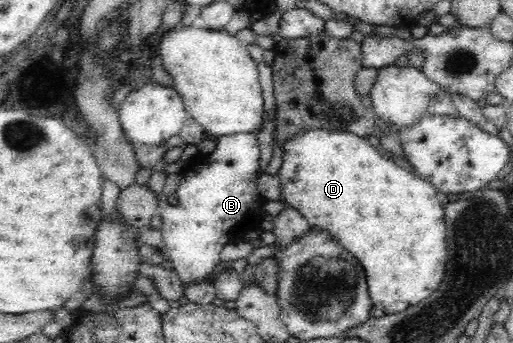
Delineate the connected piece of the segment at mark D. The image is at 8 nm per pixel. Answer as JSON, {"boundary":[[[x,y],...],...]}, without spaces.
{"boundary":[[[304,129],[304,133],[290,137],[282,145],[283,162],[277,174],[281,181],[281,197],[290,206],[296,208],[300,215],[306,218],[310,228],[328,229],[328,234],[332,234],[336,240],[340,240],[340,244],[349,253],[352,253],[353,257],[356,257],[356,260],[366,271],[370,299],[374,302],[376,308],[383,310],[385,314],[399,313],[434,294],[444,280],[447,261],[447,229],[444,219],[445,201],[432,184],[412,171],[407,171],[405,168],[394,164],[394,160],[391,157],[386,157],[378,147],[372,146],[367,139],[368,136],[359,137],[353,133],[336,133],[327,129]]]}

